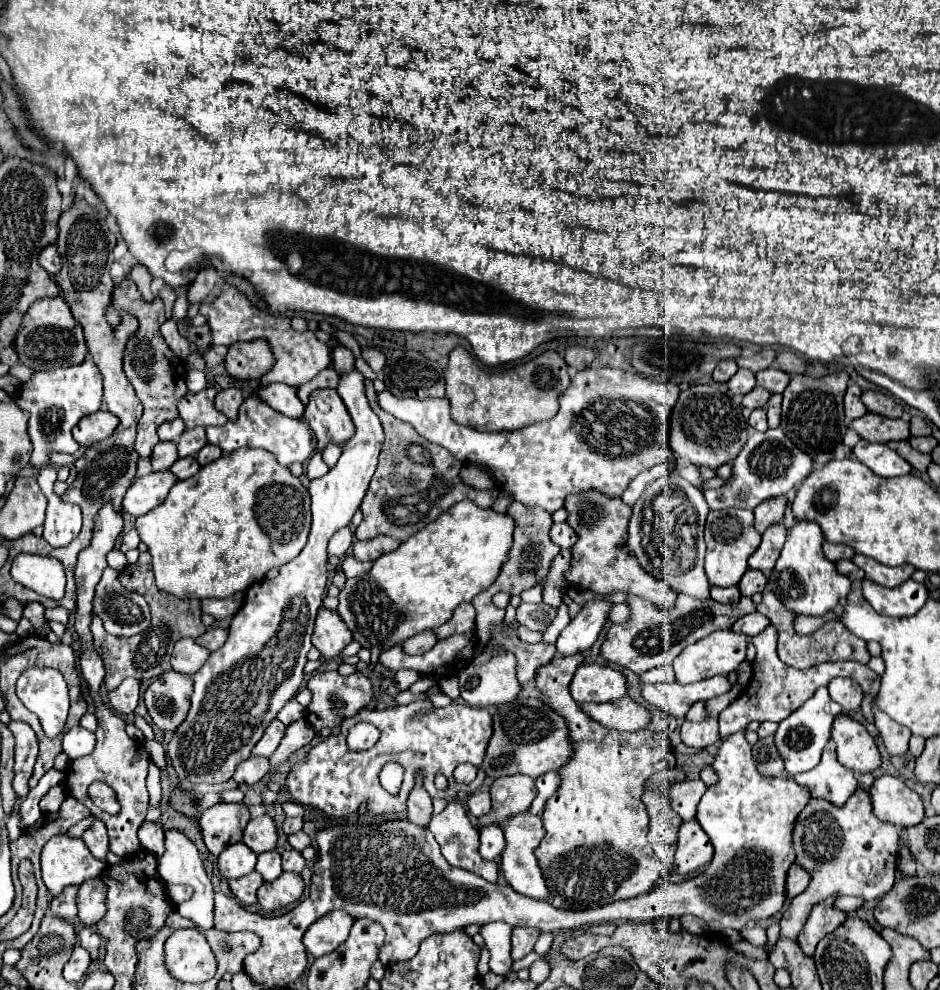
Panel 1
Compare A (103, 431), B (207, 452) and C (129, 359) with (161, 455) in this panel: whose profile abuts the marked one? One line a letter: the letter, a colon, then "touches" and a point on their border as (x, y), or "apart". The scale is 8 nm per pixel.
A: apart
B: apart
C: touches (152, 448)

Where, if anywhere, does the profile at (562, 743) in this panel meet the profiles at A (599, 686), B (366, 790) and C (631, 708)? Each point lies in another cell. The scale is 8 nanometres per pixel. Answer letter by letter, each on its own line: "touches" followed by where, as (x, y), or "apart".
A: apart
B: touches (488, 743)
C: apart

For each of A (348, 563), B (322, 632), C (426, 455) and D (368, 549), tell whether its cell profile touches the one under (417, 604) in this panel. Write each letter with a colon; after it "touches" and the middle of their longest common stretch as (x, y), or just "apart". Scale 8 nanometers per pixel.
A: touches (361, 572)
B: touches (344, 623)
C: touches (445, 512)
D: touches (388, 552)

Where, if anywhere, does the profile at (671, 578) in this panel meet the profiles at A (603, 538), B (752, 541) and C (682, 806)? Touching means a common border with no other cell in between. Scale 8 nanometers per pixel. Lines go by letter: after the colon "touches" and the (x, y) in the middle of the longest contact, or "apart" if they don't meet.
A: touches (638, 561)
B: touches (705, 550)
C: apart

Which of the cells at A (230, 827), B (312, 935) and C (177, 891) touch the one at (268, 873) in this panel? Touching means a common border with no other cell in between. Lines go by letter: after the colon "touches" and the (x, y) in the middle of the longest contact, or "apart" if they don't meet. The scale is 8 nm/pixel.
A: apart
B: apart
C: apart

